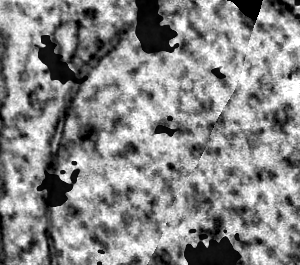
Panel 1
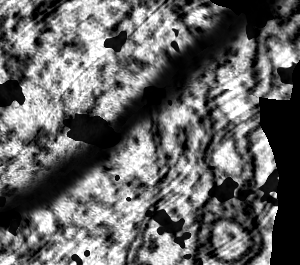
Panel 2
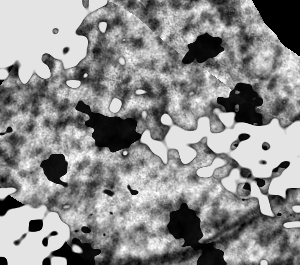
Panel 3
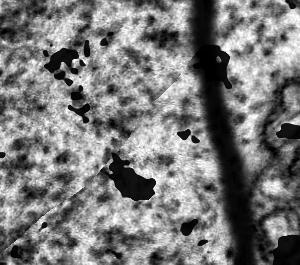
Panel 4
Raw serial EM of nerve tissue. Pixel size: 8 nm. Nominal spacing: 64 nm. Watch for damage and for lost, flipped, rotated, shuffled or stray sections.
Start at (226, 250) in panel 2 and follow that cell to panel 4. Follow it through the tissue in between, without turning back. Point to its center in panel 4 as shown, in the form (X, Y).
(282, 230)

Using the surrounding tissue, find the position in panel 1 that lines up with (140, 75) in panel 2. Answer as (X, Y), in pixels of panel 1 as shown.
(174, 75)

